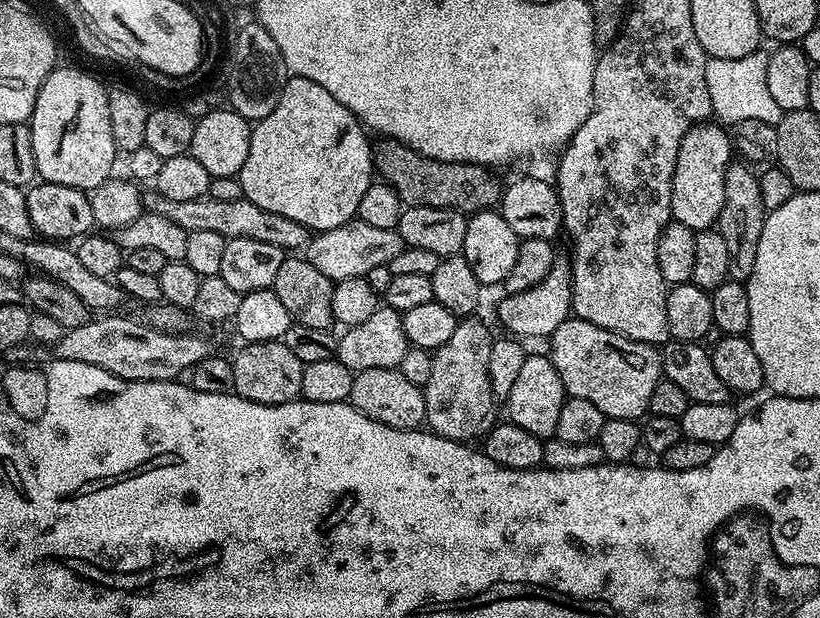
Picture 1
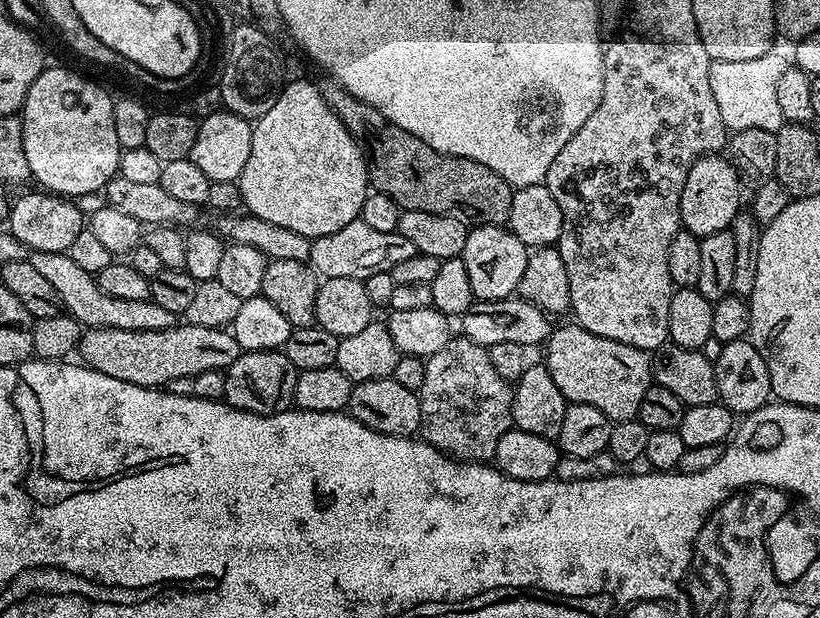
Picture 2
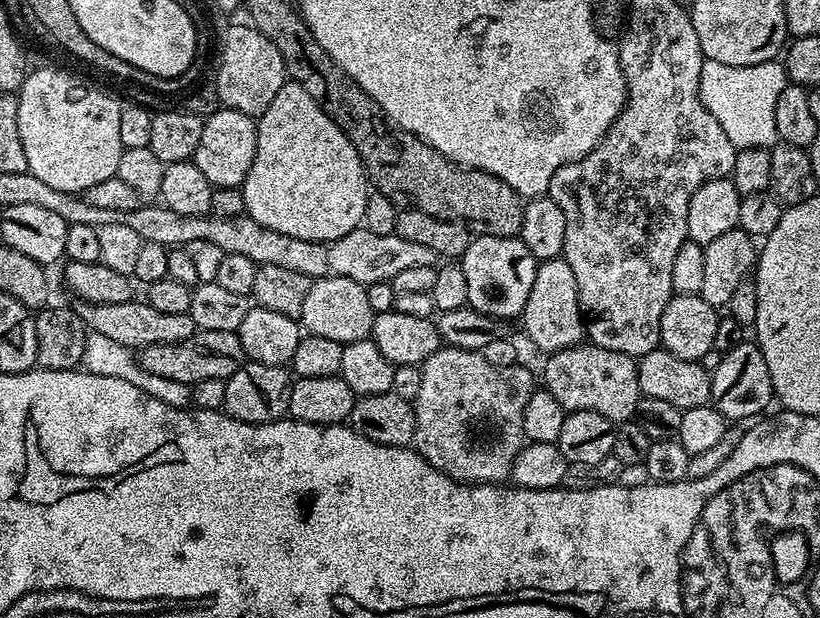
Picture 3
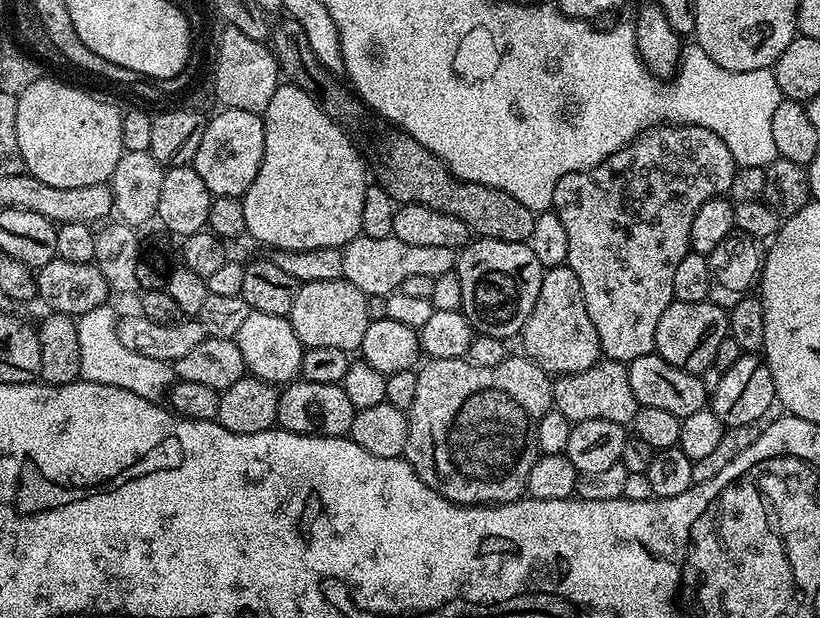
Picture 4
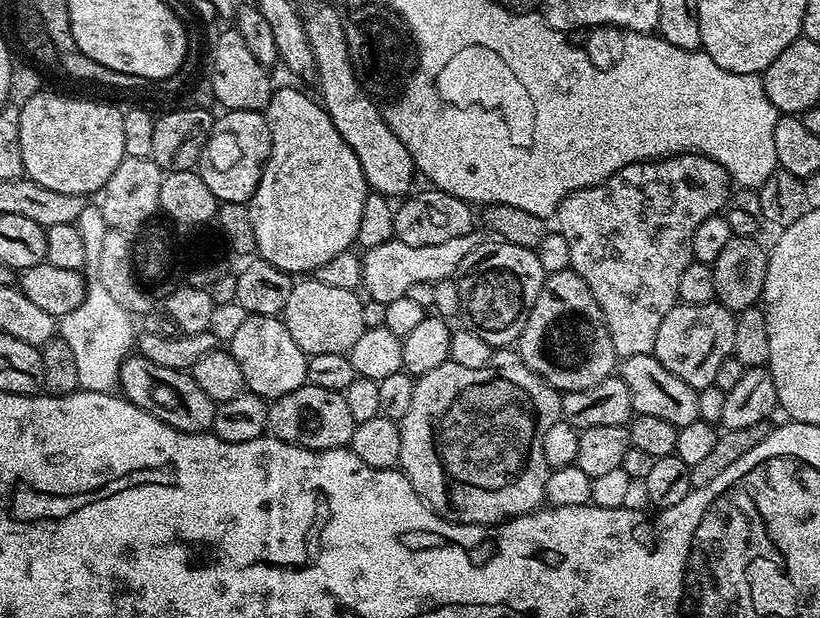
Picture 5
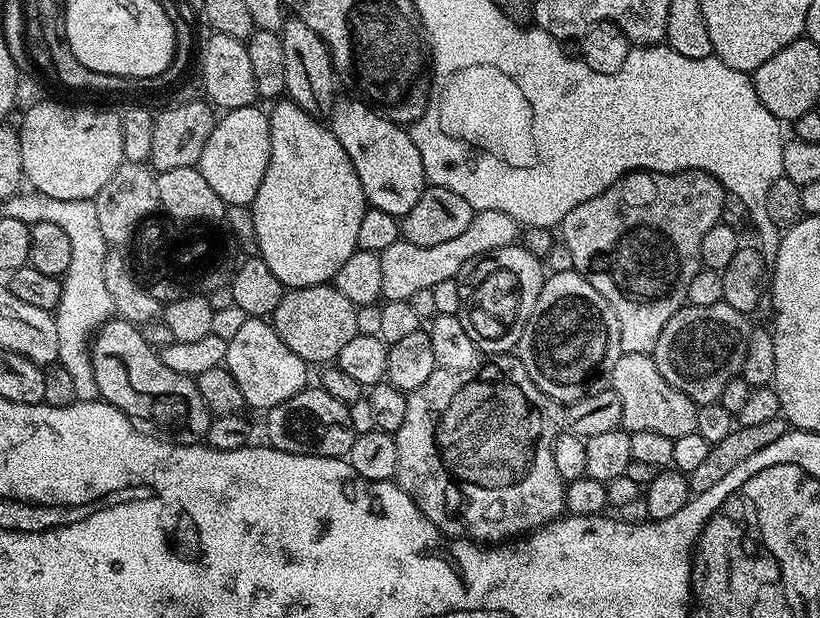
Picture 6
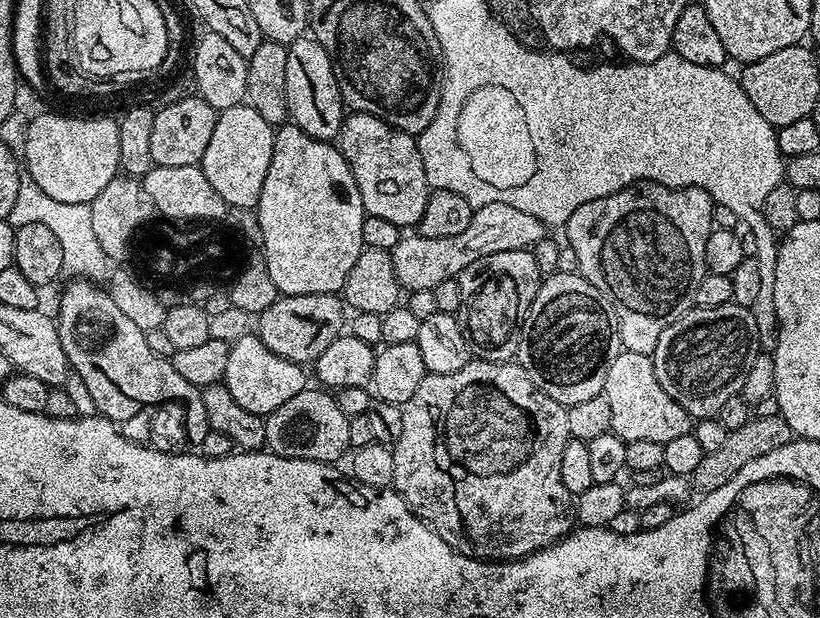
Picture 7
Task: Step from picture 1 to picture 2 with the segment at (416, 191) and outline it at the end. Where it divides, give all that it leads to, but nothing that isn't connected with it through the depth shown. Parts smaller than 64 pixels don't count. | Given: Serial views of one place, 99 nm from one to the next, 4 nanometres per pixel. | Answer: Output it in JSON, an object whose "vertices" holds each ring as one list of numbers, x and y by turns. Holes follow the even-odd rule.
{"vertices":[[331,78,319,81,326,106,350,130,356,143,364,149,368,178,375,191,394,198,401,210,426,210,426,214,446,214,469,226,478,224,507,225,513,187,497,171,470,158,442,154,434,146,426,146,422,138,414,138,407,130,394,126,374,106,354,98,344,87]]}

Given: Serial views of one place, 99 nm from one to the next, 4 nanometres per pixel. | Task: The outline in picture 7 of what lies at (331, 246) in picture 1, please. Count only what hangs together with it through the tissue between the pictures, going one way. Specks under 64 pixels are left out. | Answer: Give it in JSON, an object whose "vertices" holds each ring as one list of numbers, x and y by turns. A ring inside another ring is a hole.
{"vertices":[[490,202,486,206,475,209,470,218,470,226,462,230,462,234,454,234,454,238,426,238,419,234,401,235,398,246,392,248,394,274,398,278,401,289,432,290,438,282,455,280,470,262,478,262,478,258,486,258,502,250,530,250,545,239,546,225,534,218,534,214,526,214,514,206,506,206,506,202]]}

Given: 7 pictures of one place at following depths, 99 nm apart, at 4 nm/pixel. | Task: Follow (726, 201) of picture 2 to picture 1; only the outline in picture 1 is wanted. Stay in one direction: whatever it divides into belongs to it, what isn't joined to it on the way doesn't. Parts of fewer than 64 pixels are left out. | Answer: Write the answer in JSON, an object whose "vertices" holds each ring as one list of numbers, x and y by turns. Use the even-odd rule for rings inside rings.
{"vertices":[[719,123,695,124,688,131,678,146,678,162,674,166,674,182,670,190,670,210,675,223,695,233,705,232,715,225,724,201,724,175,733,160,732,137]]}

